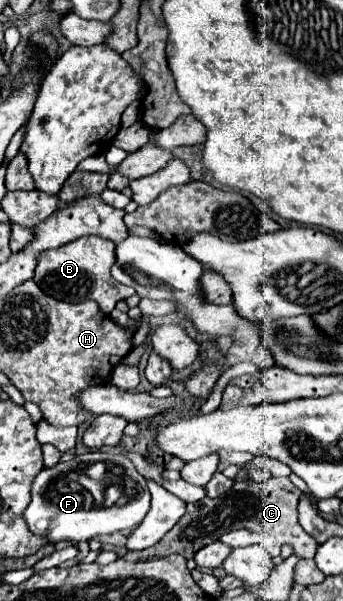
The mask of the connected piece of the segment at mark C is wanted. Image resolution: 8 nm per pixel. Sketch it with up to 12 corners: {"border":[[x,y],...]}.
{"border":[[290,478],[236,482],[188,504],[152,548],[124,560],[186,560],[234,528],[314,558]]}

